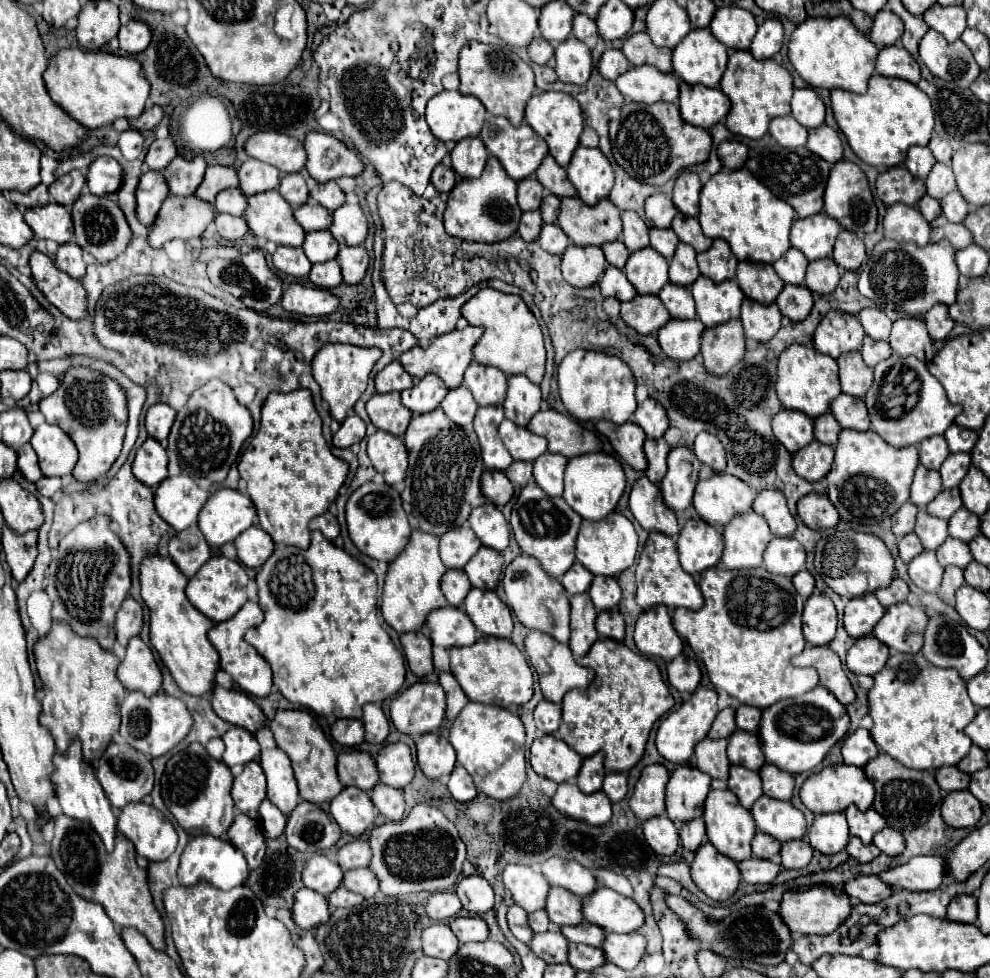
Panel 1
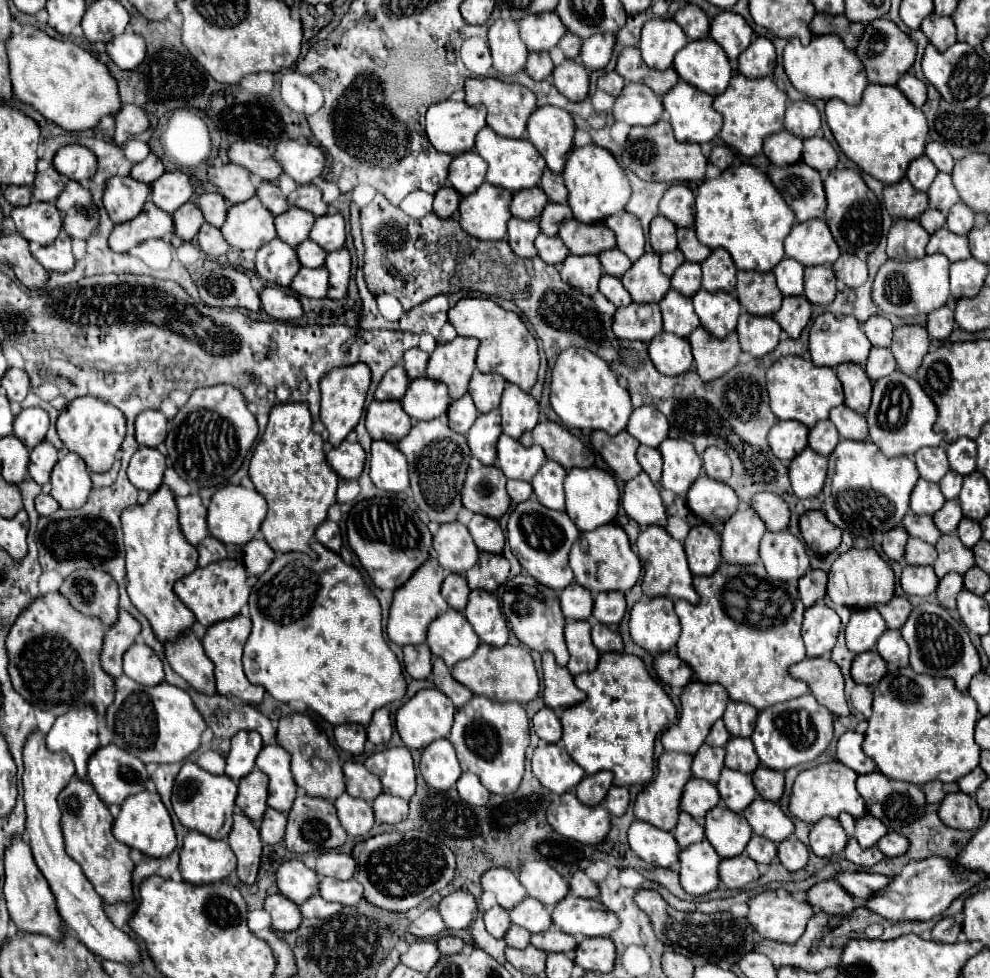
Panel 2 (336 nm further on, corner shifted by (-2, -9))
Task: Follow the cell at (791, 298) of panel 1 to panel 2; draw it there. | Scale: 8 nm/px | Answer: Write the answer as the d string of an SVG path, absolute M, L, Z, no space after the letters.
M798 295L798 297L784 297L784 303L774 313L774 319L778 321L778 325L792 339L798 339L800 333L802 333L802 329L808 325L810 315L812 315L810 301L806 301L804 295Z

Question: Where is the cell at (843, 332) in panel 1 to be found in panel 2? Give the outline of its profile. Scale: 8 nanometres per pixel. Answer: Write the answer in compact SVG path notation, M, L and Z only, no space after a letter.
M822 313L814 319L814 323L810 327L810 355L812 355L814 365L836 367L836 365L846 363L846 361L864 365L870 349L872 349L872 343L866 339L864 331L860 329L860 323L852 315Z

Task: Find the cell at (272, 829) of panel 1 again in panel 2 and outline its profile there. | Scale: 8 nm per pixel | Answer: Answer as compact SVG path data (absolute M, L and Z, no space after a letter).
M266 809L264 819L260 823L260 837L264 843L274 845L280 843L284 837L284 829L286 829L286 815L276 811L276 809Z

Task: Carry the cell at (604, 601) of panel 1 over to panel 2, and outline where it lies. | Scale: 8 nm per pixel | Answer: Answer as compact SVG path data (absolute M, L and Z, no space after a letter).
M620 591L598 593L594 599L594 617L604 625L616 625L626 613L626 599Z

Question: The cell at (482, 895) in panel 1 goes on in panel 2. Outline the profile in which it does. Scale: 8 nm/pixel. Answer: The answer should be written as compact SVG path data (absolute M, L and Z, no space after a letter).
M454 891L452 895L444 897L438 905L438 911L444 919L444 925L452 931L464 929L470 925L476 913L476 901L466 891Z

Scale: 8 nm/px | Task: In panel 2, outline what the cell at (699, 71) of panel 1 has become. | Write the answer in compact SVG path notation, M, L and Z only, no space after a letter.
M710 37L688 41L674 57L674 69L682 81L696 85L696 89L710 97L724 93L732 77L726 53Z

